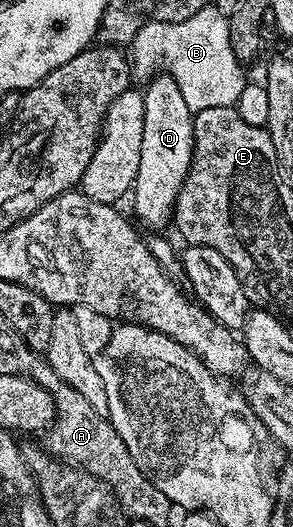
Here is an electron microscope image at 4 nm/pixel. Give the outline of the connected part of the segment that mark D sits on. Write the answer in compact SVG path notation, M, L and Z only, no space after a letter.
M159 73L144 87L145 131L140 153L140 169L132 188L132 200L138 215L154 227L172 219L178 195L194 160L194 115L180 94L180 85L171 75Z

